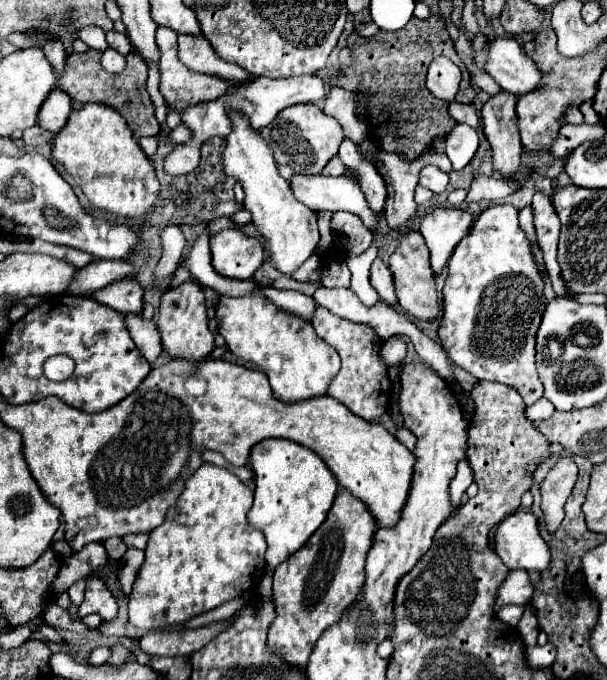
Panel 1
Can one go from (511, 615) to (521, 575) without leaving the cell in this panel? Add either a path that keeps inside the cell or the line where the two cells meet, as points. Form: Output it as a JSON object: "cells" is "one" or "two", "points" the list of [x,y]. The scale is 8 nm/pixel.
{"cells":"two","points":[[496,613],[499,613],[499,610],[503,606],[509,604],[525,605]]}

